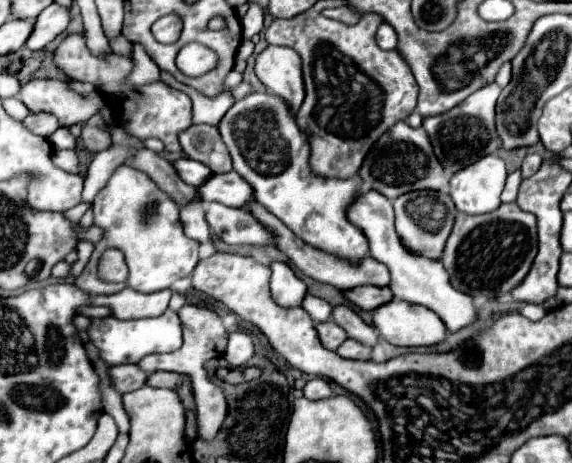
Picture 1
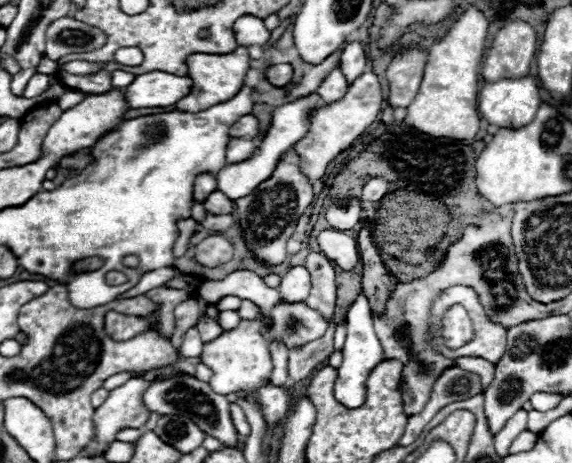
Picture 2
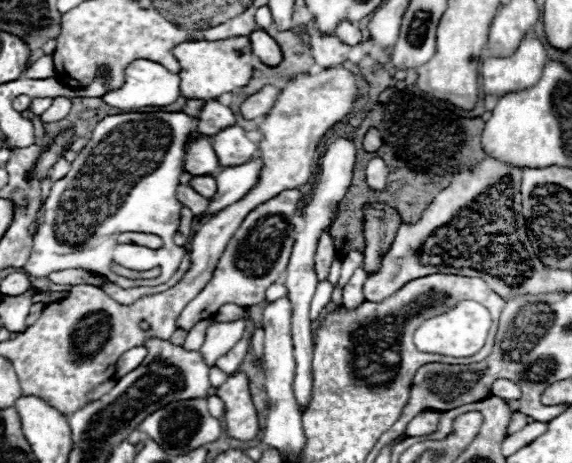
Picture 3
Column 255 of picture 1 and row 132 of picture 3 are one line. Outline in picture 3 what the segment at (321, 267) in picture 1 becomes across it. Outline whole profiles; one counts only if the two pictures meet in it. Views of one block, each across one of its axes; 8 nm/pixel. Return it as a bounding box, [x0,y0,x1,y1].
[198,100,236,136]

